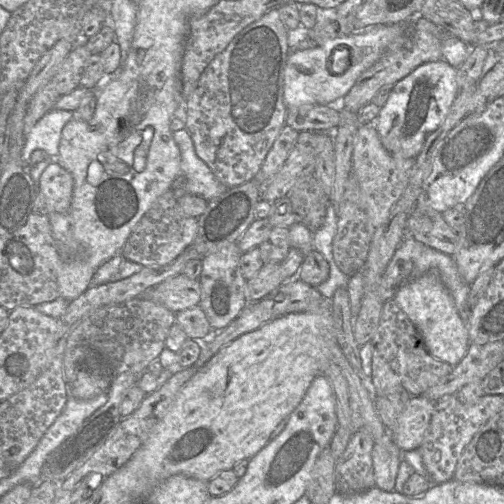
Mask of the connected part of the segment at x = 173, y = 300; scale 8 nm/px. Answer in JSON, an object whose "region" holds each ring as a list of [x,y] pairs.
{"region":[[[181,273],[171,277],[156,287],[156,301],[174,313],[199,306],[201,300],[201,283]]]}

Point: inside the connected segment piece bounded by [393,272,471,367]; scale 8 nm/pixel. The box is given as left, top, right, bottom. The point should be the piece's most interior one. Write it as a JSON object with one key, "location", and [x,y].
{"location":[426,301]}

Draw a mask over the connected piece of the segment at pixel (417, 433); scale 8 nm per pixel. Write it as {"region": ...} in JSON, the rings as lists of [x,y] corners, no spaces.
{"region":[[[424,396],[411,397],[391,437],[401,451],[419,449],[433,415],[435,402]]]}

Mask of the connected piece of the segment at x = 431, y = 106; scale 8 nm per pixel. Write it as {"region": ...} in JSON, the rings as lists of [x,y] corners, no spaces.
{"region":[[[441,59],[418,66],[392,86],[374,122],[383,146],[390,153],[402,158],[418,156],[427,135],[440,126],[458,94],[456,73],[457,68]]]}

